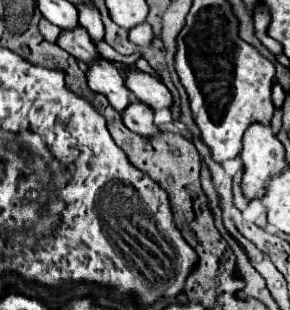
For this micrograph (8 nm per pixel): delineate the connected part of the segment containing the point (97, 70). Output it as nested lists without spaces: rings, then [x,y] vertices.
[[[99,61],[97,65],[91,65],[87,71],[87,81],[89,87],[95,93],[105,95],[119,113],[133,101],[131,91],[125,87],[125,77],[107,61]]]

